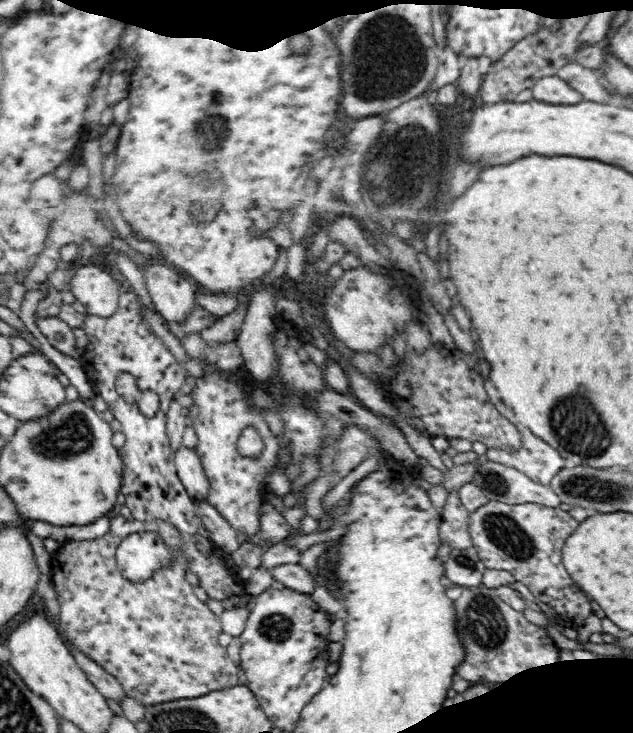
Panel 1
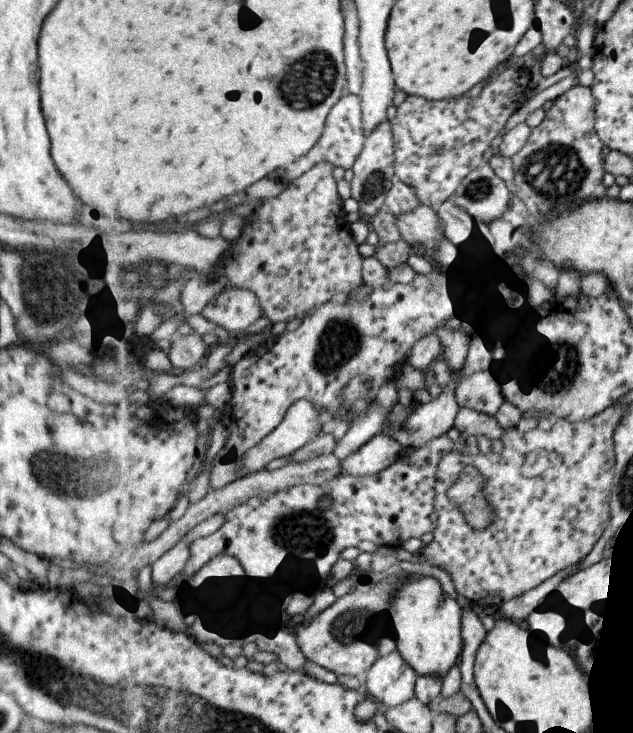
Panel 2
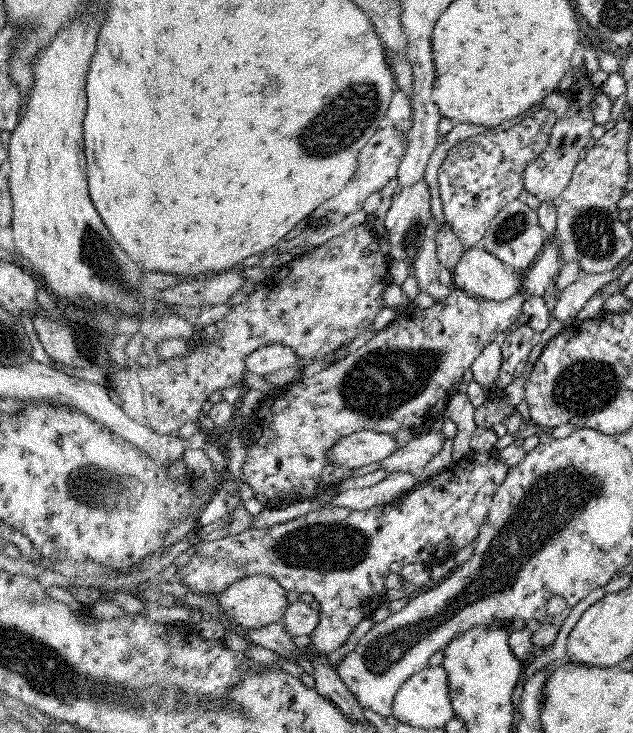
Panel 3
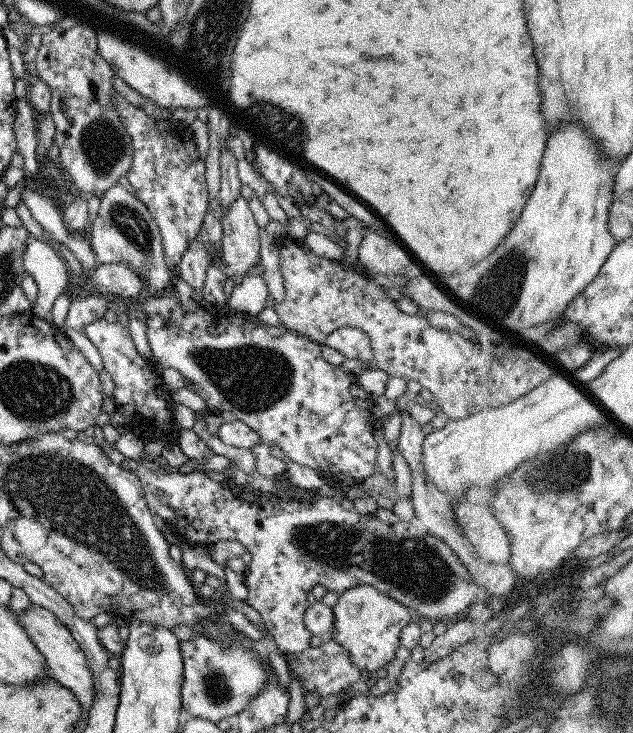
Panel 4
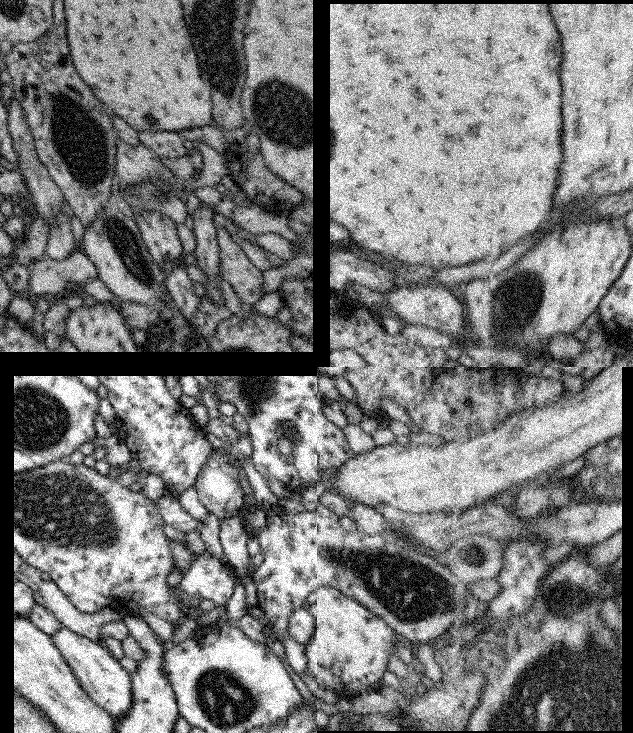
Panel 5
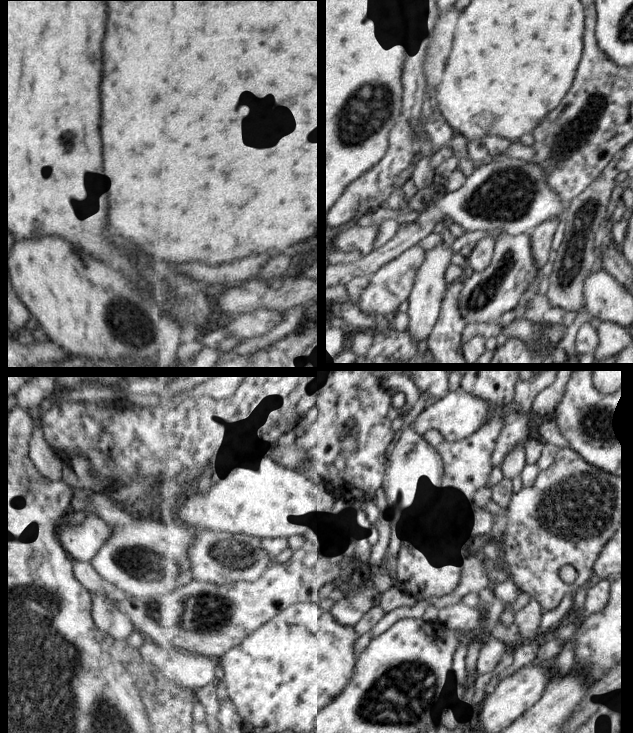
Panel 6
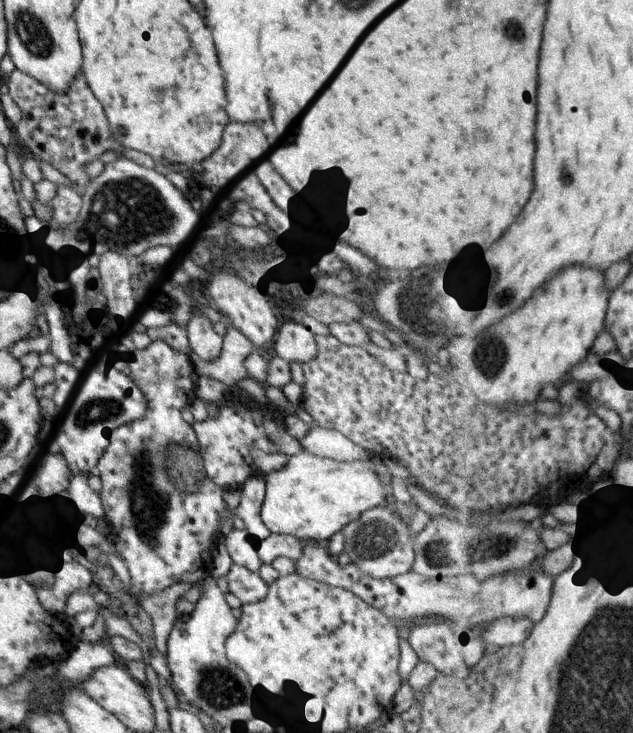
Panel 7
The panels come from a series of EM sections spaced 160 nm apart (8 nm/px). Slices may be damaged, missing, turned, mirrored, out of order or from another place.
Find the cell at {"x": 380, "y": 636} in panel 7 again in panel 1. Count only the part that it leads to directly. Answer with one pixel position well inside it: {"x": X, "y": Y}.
{"x": 96, "y": 290}

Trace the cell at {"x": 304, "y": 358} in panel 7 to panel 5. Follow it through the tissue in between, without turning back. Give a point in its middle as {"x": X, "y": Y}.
{"x": 347, "y": 363}

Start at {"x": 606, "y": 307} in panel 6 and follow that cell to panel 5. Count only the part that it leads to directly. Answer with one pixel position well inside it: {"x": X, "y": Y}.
{"x": 51, "y": 278}

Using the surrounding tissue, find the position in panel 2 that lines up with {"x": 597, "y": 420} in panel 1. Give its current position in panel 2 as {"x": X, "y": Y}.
{"x": 302, "y": 58}

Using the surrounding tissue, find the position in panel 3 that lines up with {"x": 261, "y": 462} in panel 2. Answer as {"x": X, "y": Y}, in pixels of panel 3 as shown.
{"x": 287, "y": 488}

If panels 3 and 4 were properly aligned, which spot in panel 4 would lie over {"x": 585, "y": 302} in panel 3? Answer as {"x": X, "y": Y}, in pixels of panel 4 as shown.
{"x": 41, "y": 294}

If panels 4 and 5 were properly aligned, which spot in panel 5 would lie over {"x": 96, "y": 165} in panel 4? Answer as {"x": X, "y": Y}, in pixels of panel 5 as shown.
{"x": 79, "y": 167}

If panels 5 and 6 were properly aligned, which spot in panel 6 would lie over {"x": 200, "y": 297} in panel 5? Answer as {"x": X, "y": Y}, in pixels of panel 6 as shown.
{"x": 434, "y": 298}

